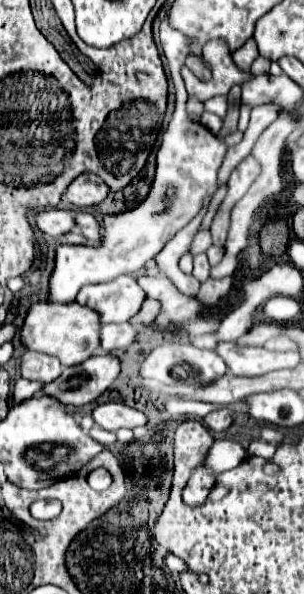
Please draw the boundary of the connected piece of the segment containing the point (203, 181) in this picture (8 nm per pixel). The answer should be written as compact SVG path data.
M167 19L161 23L161 45L169 61L169 74L175 87L175 115L169 129L163 135L161 147L157 151L157 173L149 197L133 211L121 215L105 215L103 219L103 243L95 247L57 247L57 263L49 283L49 299L53 303L71 303L77 291L89 283L107 283L119 273L135 273L153 259L173 235L183 229L203 207L203 199L213 195L217 185L217 171L221 167L227 145L209 133L197 121L191 121L185 111L187 90L180 74L187 55L191 55L193 39L173 29Z

